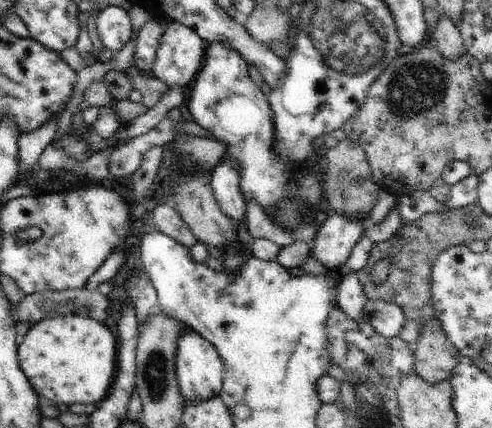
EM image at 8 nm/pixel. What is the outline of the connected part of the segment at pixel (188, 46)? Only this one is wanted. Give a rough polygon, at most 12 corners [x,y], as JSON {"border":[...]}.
{"border":[[173,20],[165,25],[153,76],[191,85],[207,43]]}

